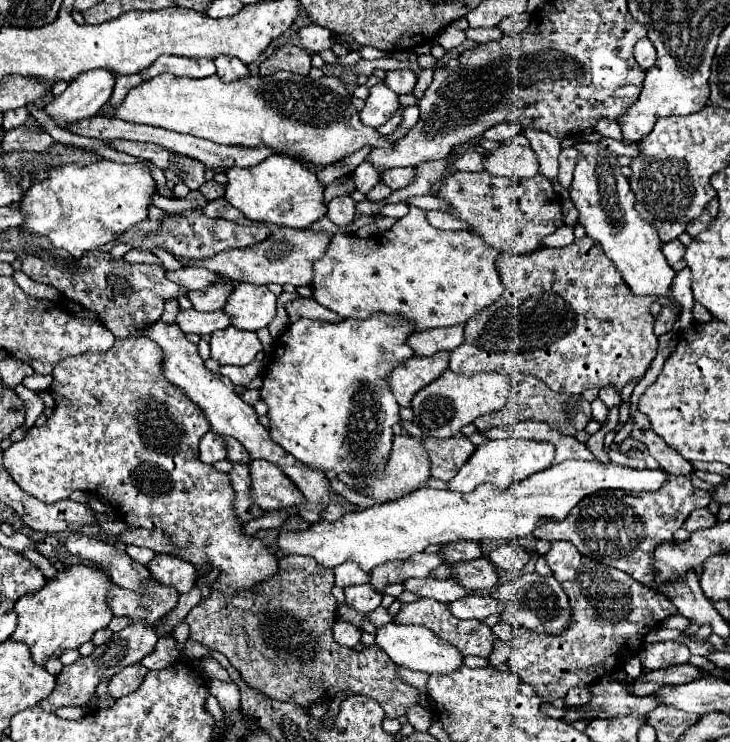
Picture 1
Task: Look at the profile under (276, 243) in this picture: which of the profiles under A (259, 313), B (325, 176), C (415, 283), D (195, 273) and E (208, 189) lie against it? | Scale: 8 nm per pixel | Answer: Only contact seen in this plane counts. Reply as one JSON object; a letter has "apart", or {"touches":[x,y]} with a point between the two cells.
{"A":{"touches":[250,282]},"B":"apart","C":{"touches":[318,259]},"D":{"touches":[206,268]},"E":"apart"}

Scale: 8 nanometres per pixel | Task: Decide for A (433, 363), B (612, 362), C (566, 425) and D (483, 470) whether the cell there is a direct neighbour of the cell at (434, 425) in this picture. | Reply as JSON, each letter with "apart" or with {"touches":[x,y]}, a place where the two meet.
{"A":{"touches":[426,385]},"B":{"touches":[478,371]},"C":{"touches":[503,406]},"D":"apart"}

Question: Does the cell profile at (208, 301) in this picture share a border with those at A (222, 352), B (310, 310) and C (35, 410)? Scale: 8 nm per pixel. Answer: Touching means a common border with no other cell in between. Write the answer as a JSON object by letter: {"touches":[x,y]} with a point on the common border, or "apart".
{"A":"apart","B":"apart","C":"apart"}

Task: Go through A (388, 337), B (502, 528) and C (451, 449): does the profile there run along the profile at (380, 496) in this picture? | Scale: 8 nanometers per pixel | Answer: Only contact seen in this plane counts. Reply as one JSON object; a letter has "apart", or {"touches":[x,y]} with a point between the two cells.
{"A":{"touches":[384,465]},"B":{"touches":[398,497]},"C":{"touches":[428,457]}}

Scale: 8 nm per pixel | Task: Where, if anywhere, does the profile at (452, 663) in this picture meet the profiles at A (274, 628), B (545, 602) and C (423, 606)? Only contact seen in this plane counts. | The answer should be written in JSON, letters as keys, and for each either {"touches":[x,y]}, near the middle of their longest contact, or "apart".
{"A":{"touches":[386,653]},"B":"apart","C":{"touches":[433,633]}}

